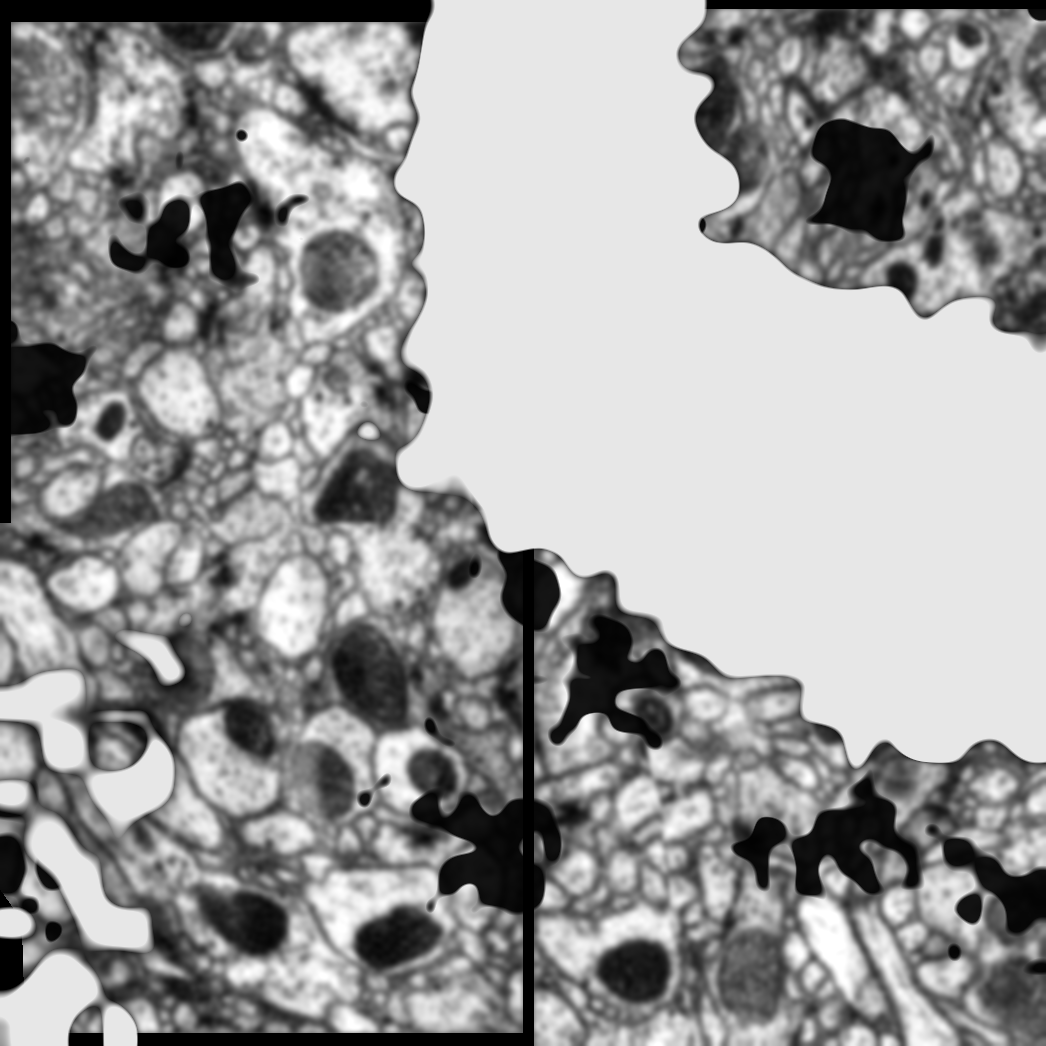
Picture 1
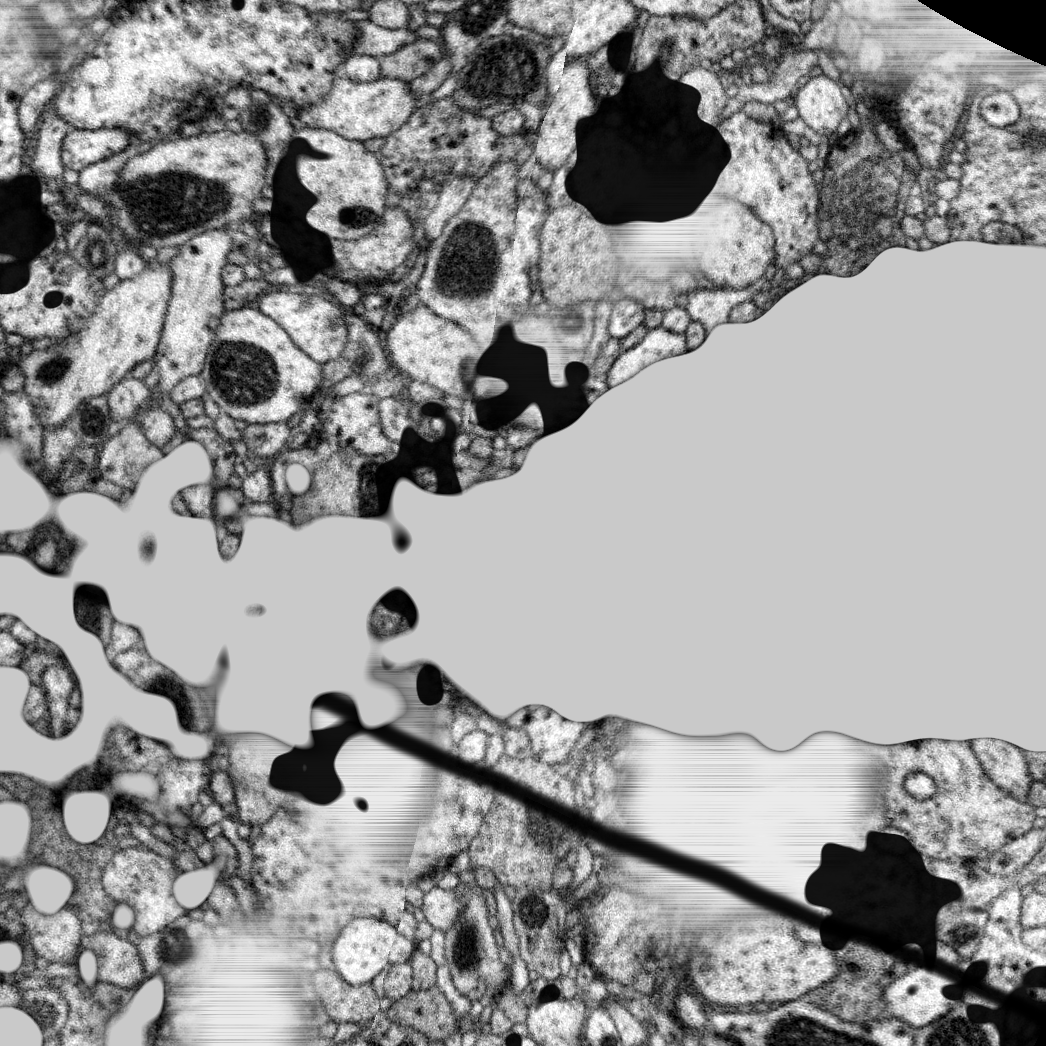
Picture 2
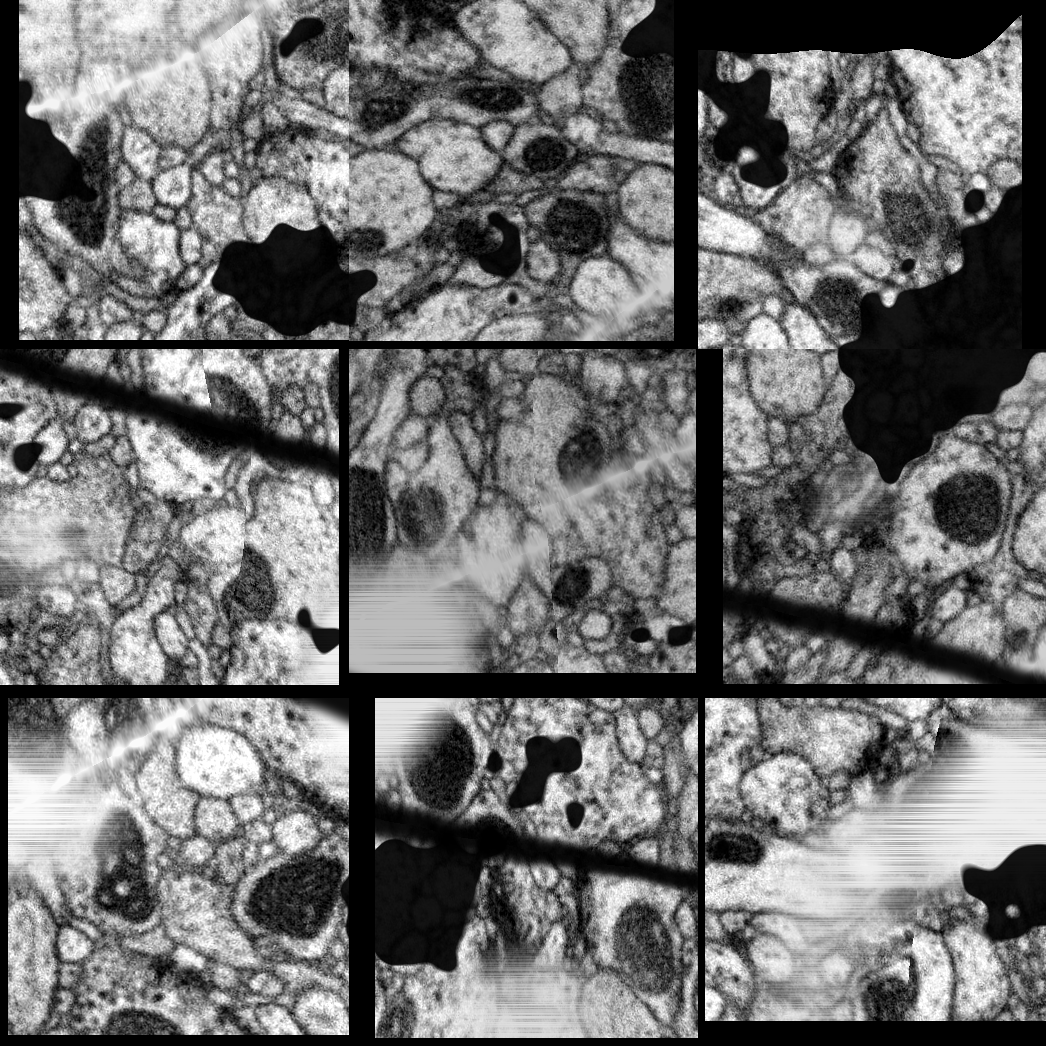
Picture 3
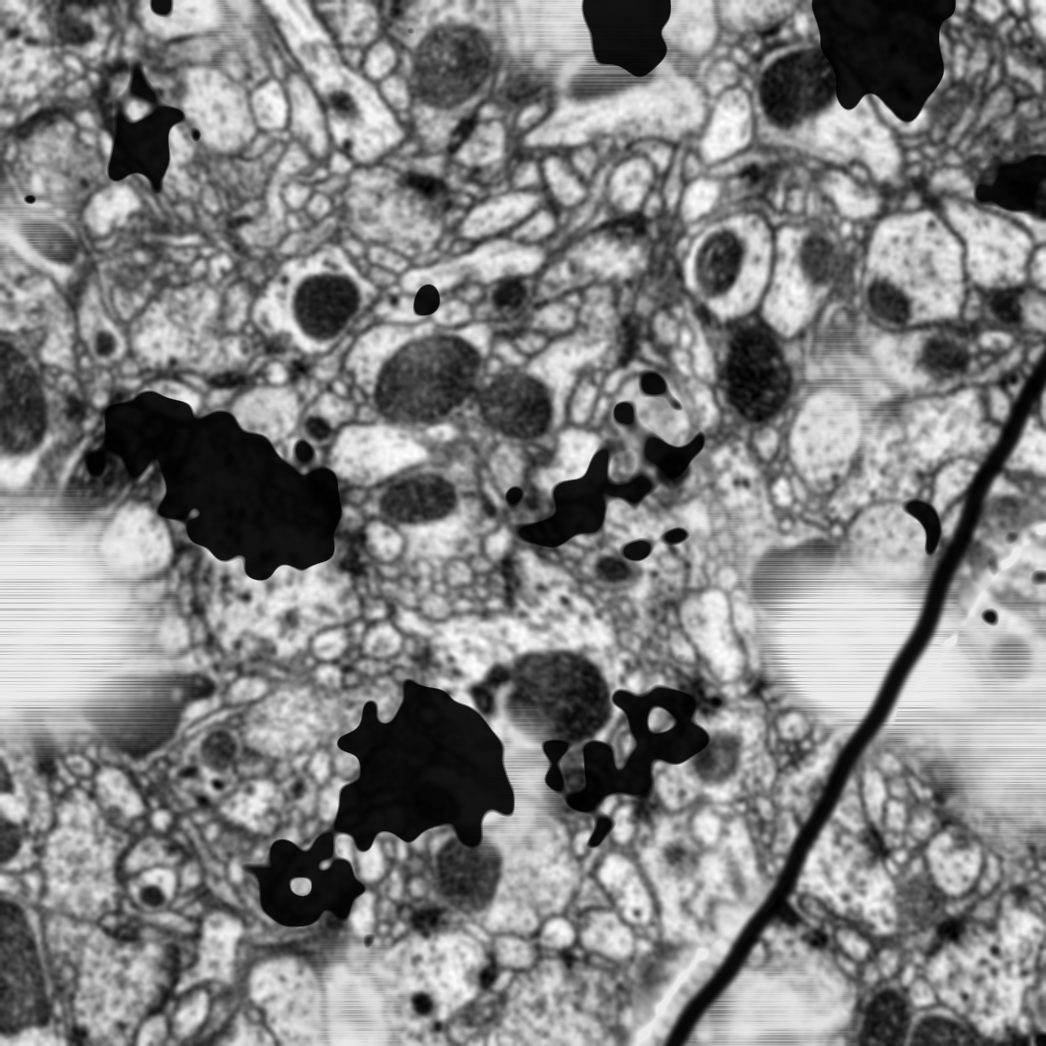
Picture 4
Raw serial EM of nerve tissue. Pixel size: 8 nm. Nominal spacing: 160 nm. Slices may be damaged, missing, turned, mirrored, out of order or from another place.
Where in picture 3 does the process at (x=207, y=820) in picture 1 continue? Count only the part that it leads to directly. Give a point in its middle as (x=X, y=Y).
(x=453, y=160)

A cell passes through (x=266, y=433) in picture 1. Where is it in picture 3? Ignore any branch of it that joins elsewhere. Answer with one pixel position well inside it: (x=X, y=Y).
(x=172, y=186)

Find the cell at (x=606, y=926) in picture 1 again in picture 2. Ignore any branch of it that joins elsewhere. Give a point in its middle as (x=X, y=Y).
(x=126, y=327)

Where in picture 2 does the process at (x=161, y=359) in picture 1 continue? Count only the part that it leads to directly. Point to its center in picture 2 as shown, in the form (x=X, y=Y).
(x=733, y=247)

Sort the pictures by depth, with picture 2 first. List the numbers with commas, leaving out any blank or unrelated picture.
2, 3, 4, 1

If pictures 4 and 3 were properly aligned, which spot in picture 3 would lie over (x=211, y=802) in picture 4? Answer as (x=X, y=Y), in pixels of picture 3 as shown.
(x=12, y=620)

